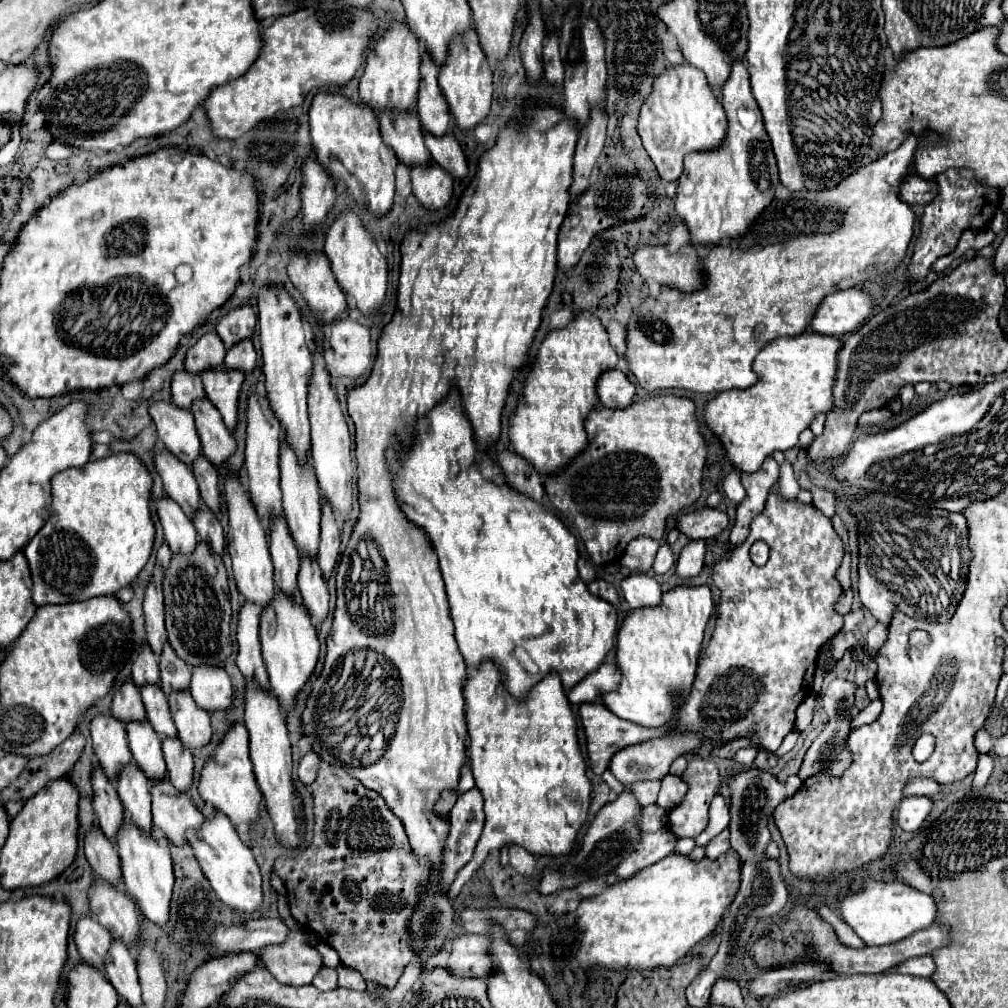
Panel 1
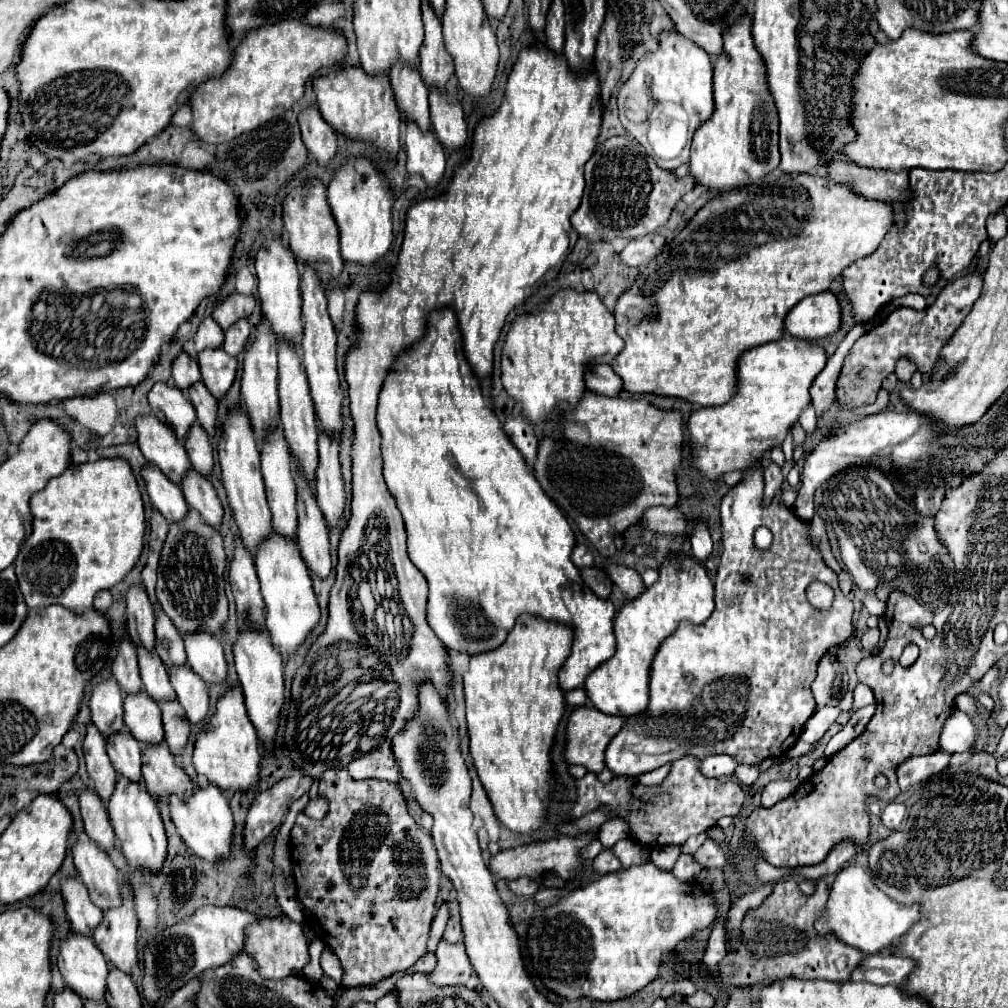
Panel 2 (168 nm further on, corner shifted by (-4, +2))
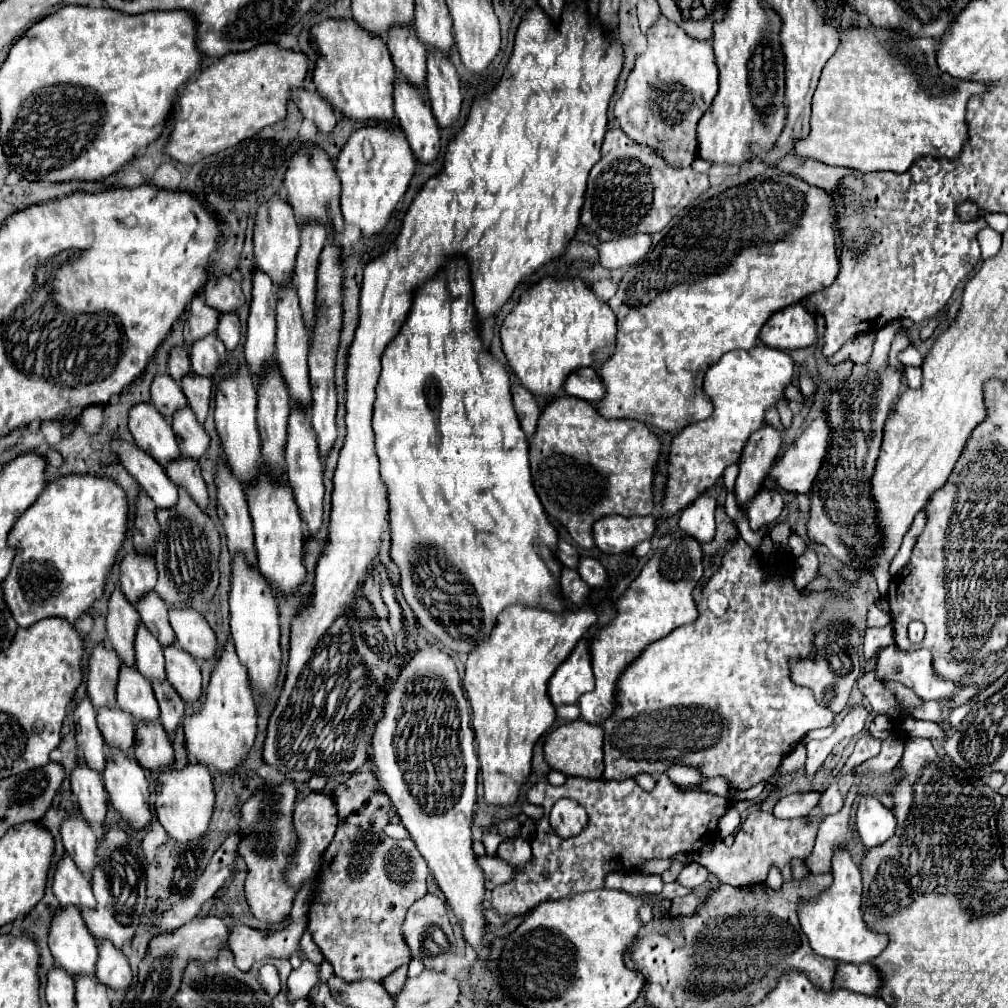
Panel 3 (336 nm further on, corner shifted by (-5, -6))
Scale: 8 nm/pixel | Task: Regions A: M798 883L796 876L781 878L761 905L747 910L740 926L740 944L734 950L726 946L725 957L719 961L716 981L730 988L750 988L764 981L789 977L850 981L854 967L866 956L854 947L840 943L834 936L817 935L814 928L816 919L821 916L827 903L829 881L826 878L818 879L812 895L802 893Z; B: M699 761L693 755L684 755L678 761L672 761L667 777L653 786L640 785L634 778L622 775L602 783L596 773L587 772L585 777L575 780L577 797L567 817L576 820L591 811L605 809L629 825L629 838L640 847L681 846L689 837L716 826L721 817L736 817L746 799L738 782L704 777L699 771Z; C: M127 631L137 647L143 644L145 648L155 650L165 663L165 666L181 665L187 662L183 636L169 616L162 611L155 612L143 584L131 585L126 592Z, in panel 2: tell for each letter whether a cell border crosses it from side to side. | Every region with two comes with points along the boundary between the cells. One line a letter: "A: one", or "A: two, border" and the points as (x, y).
A: one
B: one
C: two, border (156, 612), (153, 624), (154, 649)

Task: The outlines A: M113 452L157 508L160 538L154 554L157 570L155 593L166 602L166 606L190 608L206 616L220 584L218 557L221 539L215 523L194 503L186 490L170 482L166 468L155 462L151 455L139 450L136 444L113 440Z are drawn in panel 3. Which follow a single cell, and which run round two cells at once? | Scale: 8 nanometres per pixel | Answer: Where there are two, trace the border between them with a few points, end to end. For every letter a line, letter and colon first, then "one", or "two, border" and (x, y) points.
A: two, border (179, 488), (177, 504), (170, 509), (157, 510)

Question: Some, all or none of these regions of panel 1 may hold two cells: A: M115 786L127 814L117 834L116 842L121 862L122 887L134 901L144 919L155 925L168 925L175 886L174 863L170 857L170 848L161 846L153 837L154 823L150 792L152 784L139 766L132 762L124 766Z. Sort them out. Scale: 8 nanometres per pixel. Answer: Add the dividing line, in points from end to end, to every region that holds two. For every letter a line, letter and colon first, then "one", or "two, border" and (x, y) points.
A: two, border (127, 814), (130, 820), (142, 832), (152, 835)

